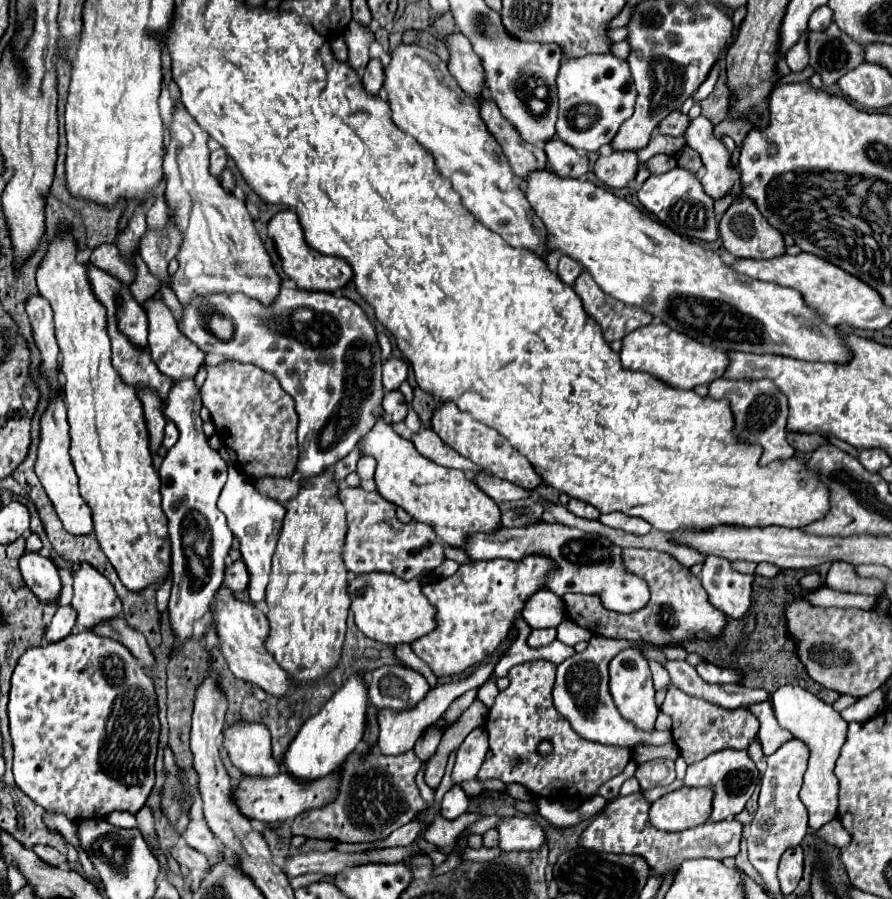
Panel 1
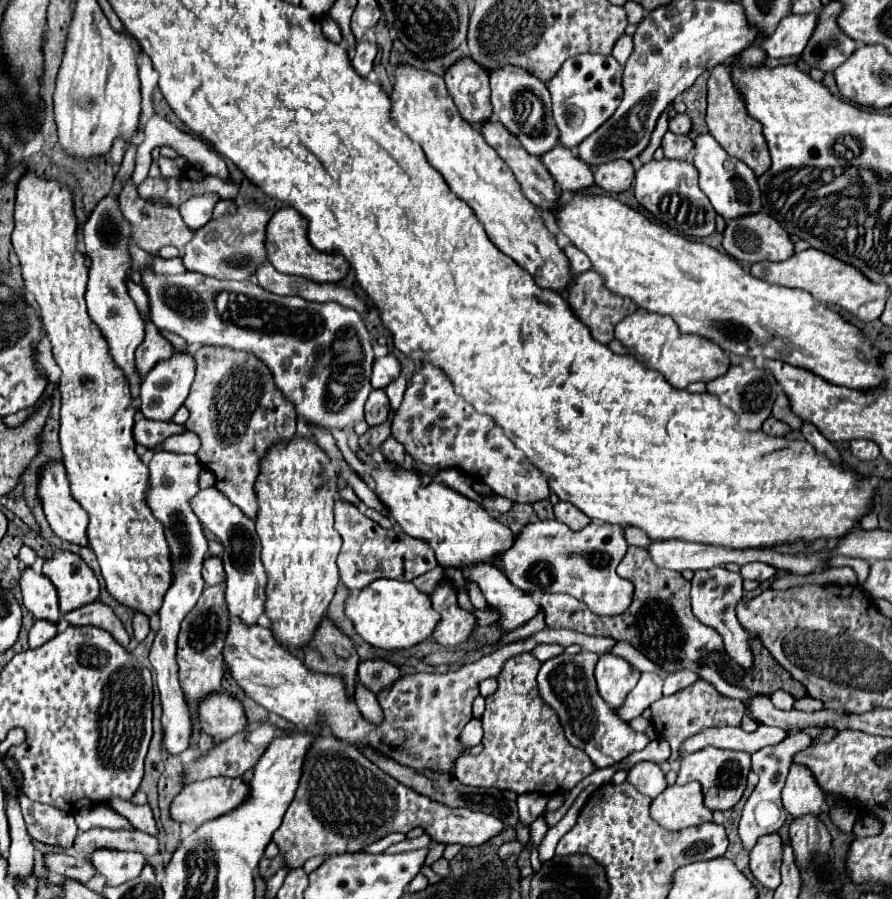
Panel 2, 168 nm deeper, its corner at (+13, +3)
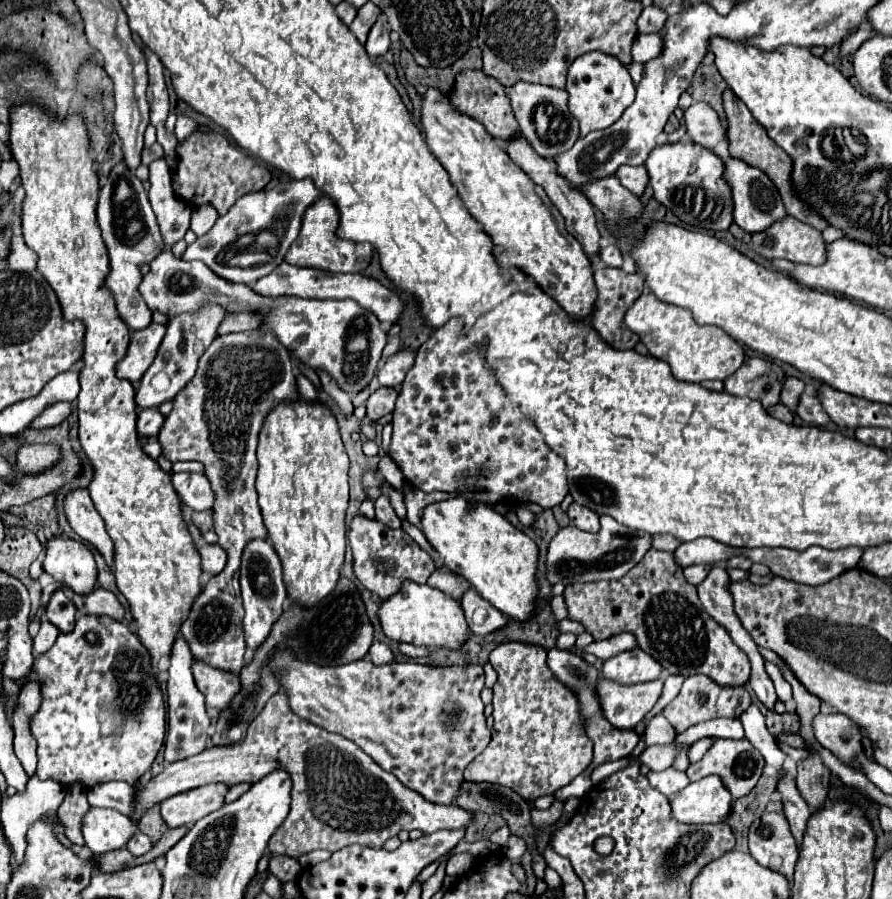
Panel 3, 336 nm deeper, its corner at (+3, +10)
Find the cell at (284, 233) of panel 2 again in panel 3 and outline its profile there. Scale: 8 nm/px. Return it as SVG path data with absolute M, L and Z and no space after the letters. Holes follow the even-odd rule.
M329 197L317 199L305 213L301 233L291 245L285 261L289 265L297 267L313 267L313 269L323 269L331 273L363 273L365 267L373 259L373 247L369 243L355 243L355 241L343 241L337 237L337 225L339 225L339 213L337 207Z

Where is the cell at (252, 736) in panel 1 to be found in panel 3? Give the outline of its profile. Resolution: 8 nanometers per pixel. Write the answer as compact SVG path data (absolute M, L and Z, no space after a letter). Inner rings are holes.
M193 661L191 671L197 689L205 695L207 707L225 709L233 695L239 691L239 677L235 673L211 669L211 665L201 665L201 661Z

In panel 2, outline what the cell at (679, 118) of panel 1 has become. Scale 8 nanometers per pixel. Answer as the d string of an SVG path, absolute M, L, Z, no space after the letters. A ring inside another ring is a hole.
M677 114L675 118L669 118L669 130L675 134L687 134L691 130L691 120L687 114Z

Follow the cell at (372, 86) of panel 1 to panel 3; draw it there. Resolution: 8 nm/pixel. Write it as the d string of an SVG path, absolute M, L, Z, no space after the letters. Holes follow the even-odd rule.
M377 21L371 31L369 31L369 39L365 43L365 49L371 57L381 57L387 53L391 41L389 41L389 29L385 29L385 25L381 21Z

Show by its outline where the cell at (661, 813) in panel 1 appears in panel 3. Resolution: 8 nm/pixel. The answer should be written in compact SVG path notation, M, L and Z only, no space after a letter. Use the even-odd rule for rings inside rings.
M717 775L689 783L671 799L673 815L681 823L721 823L729 817L731 805L733 797Z

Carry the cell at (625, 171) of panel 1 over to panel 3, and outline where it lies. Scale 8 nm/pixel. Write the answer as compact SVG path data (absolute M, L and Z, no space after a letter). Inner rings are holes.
M623 165L619 171L617 171L617 179L621 181L621 185L625 185L633 195L641 195L649 183L649 173L647 169L641 165L641 167L629 167L629 165Z

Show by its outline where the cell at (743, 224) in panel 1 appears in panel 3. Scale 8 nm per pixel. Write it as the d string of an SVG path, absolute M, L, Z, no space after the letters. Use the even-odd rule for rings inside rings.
M785 217L763 233L751 237L751 249L767 259L787 259L793 263L821 265L825 263L825 241L821 231Z

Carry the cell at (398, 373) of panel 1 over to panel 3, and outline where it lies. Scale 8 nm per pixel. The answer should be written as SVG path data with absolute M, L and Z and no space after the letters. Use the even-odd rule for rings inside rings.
M401 349L395 355L387 357L385 365L379 369L379 375L377 375L379 385L383 385L383 387L401 385L405 375L407 375L407 371L413 365L413 359L415 359L415 353L411 349Z

